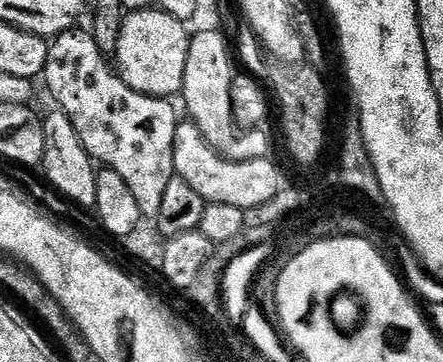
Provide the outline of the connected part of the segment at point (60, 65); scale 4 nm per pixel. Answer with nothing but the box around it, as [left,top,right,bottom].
[44,27,179,219]

